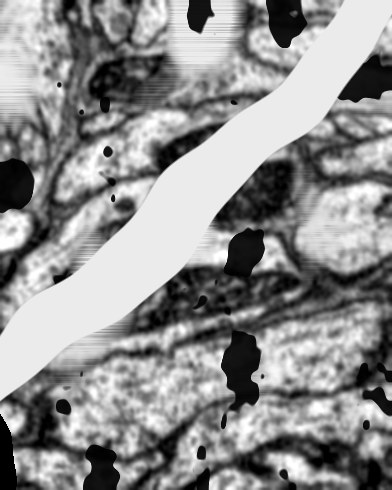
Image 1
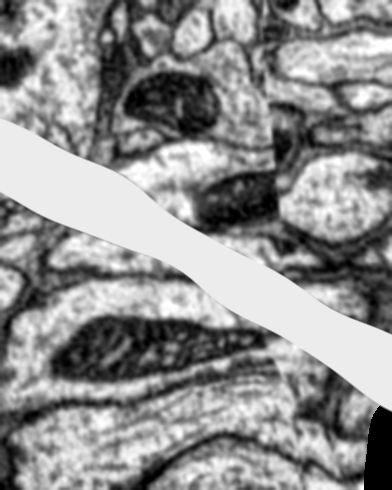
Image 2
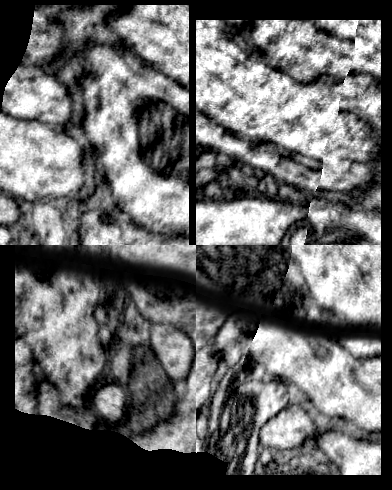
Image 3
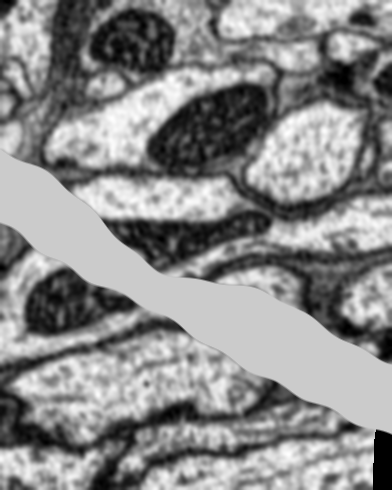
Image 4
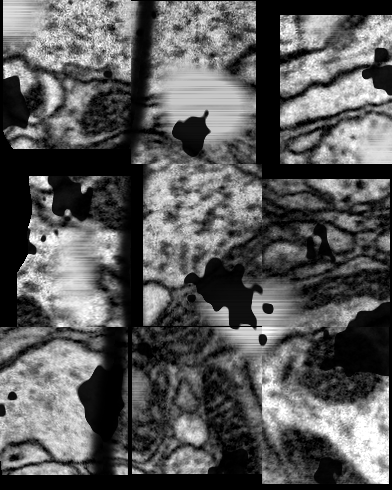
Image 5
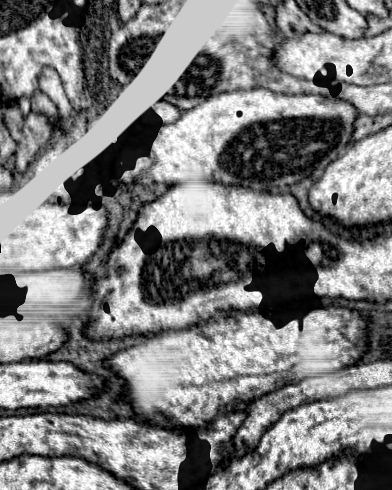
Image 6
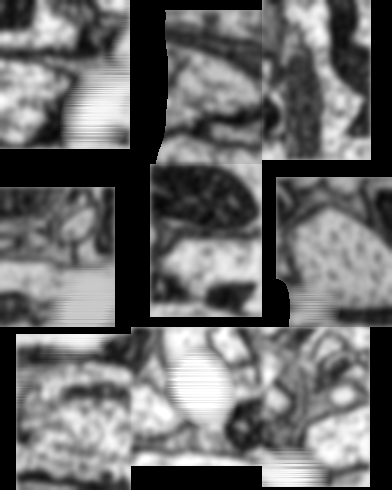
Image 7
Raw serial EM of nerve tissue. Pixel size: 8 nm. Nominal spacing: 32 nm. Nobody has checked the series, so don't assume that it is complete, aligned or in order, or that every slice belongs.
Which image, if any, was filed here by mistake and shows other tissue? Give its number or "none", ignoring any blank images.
5

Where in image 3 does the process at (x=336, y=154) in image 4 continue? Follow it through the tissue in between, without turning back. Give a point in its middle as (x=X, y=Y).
(x=348, y=262)

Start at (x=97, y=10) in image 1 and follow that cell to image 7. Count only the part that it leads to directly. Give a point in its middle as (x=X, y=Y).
(x=262, y=66)

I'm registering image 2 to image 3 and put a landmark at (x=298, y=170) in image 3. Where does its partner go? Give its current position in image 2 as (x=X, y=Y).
(x=253, y=361)

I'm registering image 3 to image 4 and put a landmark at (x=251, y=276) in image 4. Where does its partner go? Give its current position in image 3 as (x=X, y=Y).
(x=315, y=144)

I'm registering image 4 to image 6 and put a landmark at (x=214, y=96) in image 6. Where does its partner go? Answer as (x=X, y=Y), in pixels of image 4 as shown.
(x=162, y=71)

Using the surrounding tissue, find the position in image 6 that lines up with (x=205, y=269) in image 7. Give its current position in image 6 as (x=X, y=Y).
(x=266, y=230)

